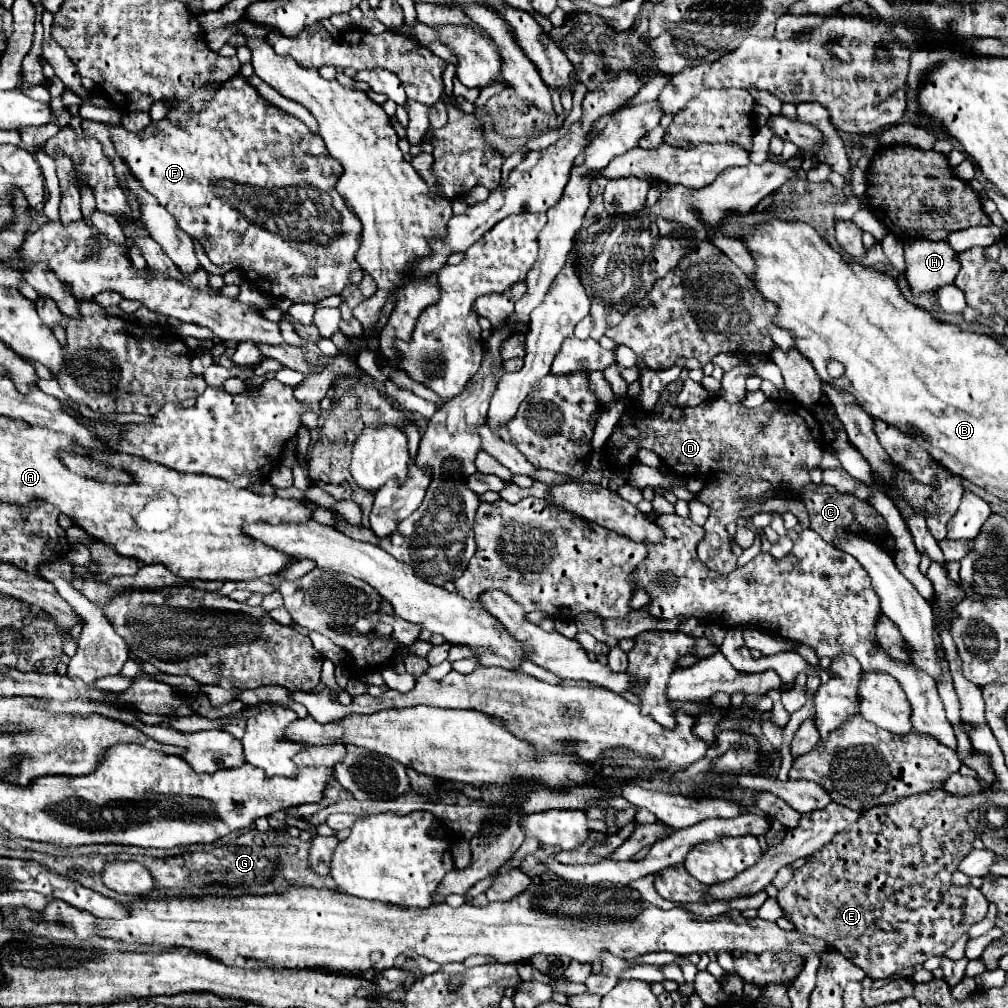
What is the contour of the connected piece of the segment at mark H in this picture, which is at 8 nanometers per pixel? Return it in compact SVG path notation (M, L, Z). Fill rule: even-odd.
M906 242L906 280L914 294L936 292L940 286L954 282L960 262L948 242Z

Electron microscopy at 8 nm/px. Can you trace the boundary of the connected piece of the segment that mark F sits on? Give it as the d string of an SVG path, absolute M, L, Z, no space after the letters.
M234 76L226 84L222 84L222 88L214 94L214 98L206 102L188 122L172 124L168 120L160 120L160 122L152 122L140 134L128 132L122 124L108 124L108 134L112 144L116 146L118 156L128 164L128 168L138 178L142 188L150 192L152 196L156 196L158 202L176 218L178 226L204 246L208 258L218 266L226 262L236 262L236 266L240 266L244 274L250 276L250 282L258 286L260 292L266 292L270 296L282 296L292 302L316 304L322 298L338 296L348 284L358 284L362 280L364 272L360 270L360 264L356 262L356 250L360 244L360 220L356 218L356 214L352 214L352 210L348 210L340 194L334 194L336 178L340 178L340 162L336 162L328 154L328 150L324 150L324 142L320 142L316 134L312 134L304 122L300 122L298 118L286 114L284 110L264 100L260 92L246 78Z

